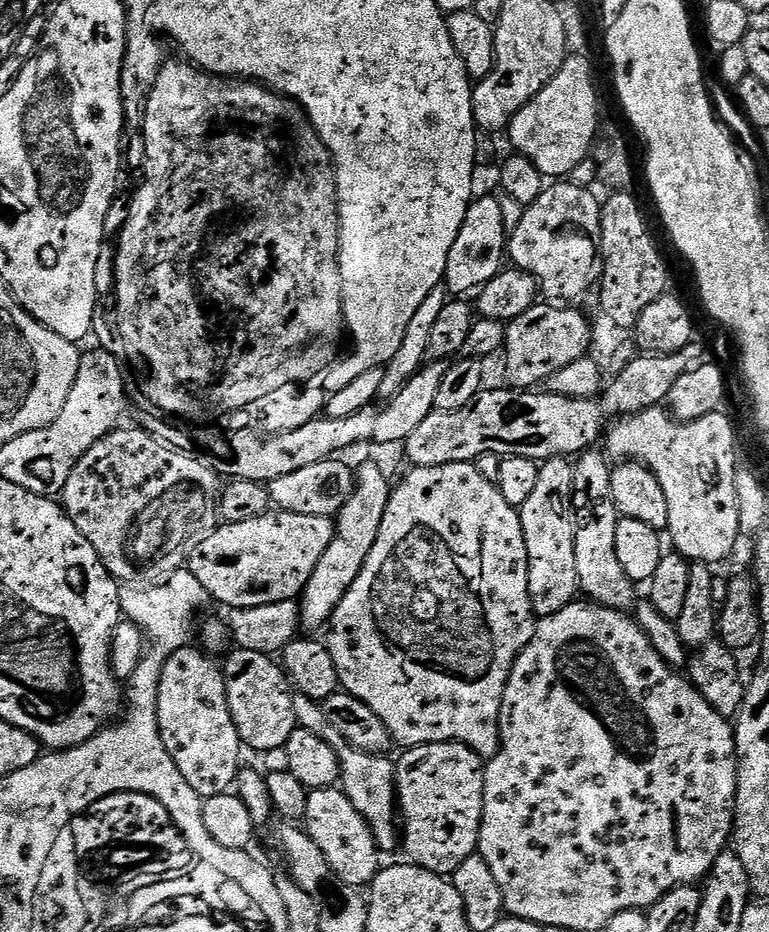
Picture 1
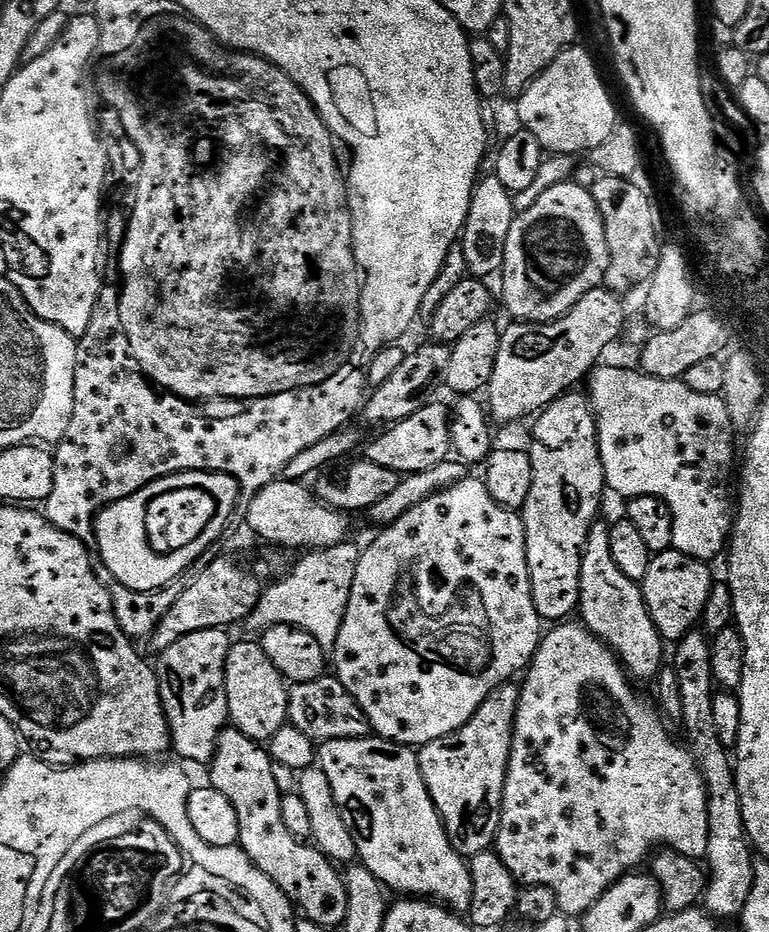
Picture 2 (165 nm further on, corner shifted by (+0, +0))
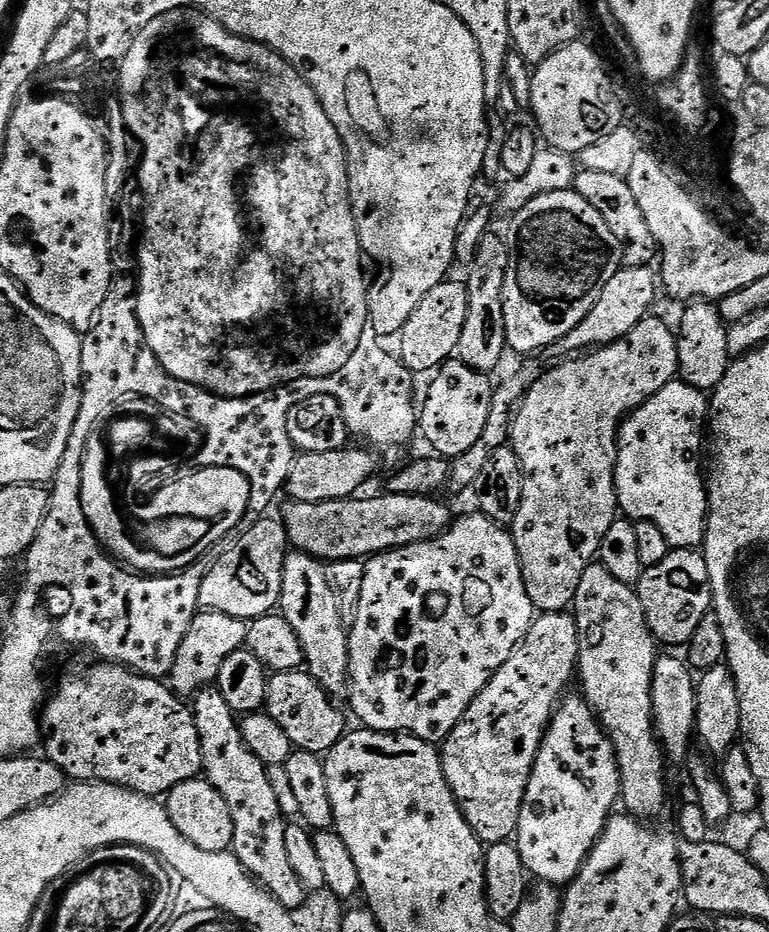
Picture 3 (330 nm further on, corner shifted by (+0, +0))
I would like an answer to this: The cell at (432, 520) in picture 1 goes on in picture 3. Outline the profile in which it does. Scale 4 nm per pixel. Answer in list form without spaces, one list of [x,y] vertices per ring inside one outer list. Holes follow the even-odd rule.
[[[473,511],[473,516],[457,515],[448,528],[433,540],[423,540],[405,548],[391,548],[389,552],[379,553],[364,565],[361,596],[358,598],[356,620],[348,632],[348,683],[352,692],[352,712],[361,721],[363,727],[374,732],[395,732],[416,736],[427,744],[439,745],[447,740],[448,735],[458,726],[458,722],[466,714],[470,702],[478,698],[478,694],[494,678],[502,666],[506,666],[506,658],[514,654],[514,650],[526,638],[532,621],[538,613],[530,602],[530,594],[526,594],[526,582],[522,578],[522,566],[518,558],[516,543],[511,531],[505,525],[494,522],[483,512]]]

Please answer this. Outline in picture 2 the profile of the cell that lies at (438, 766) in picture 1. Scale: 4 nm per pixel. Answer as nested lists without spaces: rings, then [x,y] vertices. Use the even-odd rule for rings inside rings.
[[[509,682],[496,688],[486,702],[454,734],[438,738],[419,749],[420,769],[430,796],[448,831],[454,850],[465,858],[489,851],[500,829],[502,796],[514,738],[520,688]]]

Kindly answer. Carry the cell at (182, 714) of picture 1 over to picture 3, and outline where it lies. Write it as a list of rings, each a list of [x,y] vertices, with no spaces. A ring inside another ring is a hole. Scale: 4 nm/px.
[[[203,610],[197,612],[174,658],[170,677],[172,691],[181,698],[192,698],[201,688],[215,685],[222,670],[222,662],[226,662],[232,652],[241,651],[245,647],[244,639],[248,633],[248,625],[249,621],[228,617],[226,614]]]

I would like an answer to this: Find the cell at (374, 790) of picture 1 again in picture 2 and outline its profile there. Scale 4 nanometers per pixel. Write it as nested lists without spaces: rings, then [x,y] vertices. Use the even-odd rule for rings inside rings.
[[[375,734],[364,736],[361,740],[325,740],[318,748],[318,766],[324,771],[326,778],[330,778],[330,790],[334,790],[334,802],[338,806],[346,826],[354,834],[359,863],[363,867],[369,868],[380,879],[380,883],[384,885],[385,889],[392,891],[393,888],[394,891],[400,892],[396,894],[404,898],[427,898],[457,914],[467,913],[471,909],[472,870],[469,861],[454,850],[448,837],[448,831],[444,829],[444,823],[434,806],[430,790],[426,788],[426,782],[420,769],[420,757],[415,747],[407,744],[395,744],[392,740],[382,740]]]

